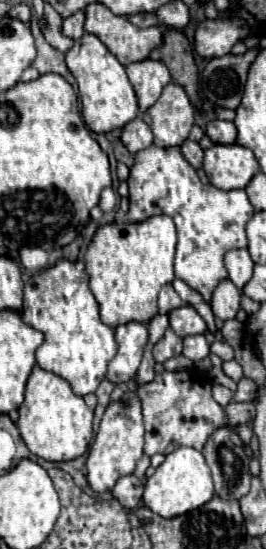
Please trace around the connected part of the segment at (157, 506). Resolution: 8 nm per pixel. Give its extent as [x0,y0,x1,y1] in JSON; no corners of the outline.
[142,447,214,519]

